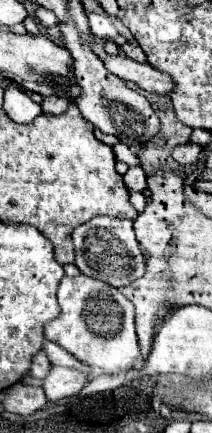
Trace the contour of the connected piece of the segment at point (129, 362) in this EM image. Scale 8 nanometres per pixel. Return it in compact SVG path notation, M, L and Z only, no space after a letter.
M64 276L58 288L58 318L44 326L46 340L62 346L76 360L86 364L94 374L124 374L134 368L134 360L140 356L134 308L116 288L88 276Z

